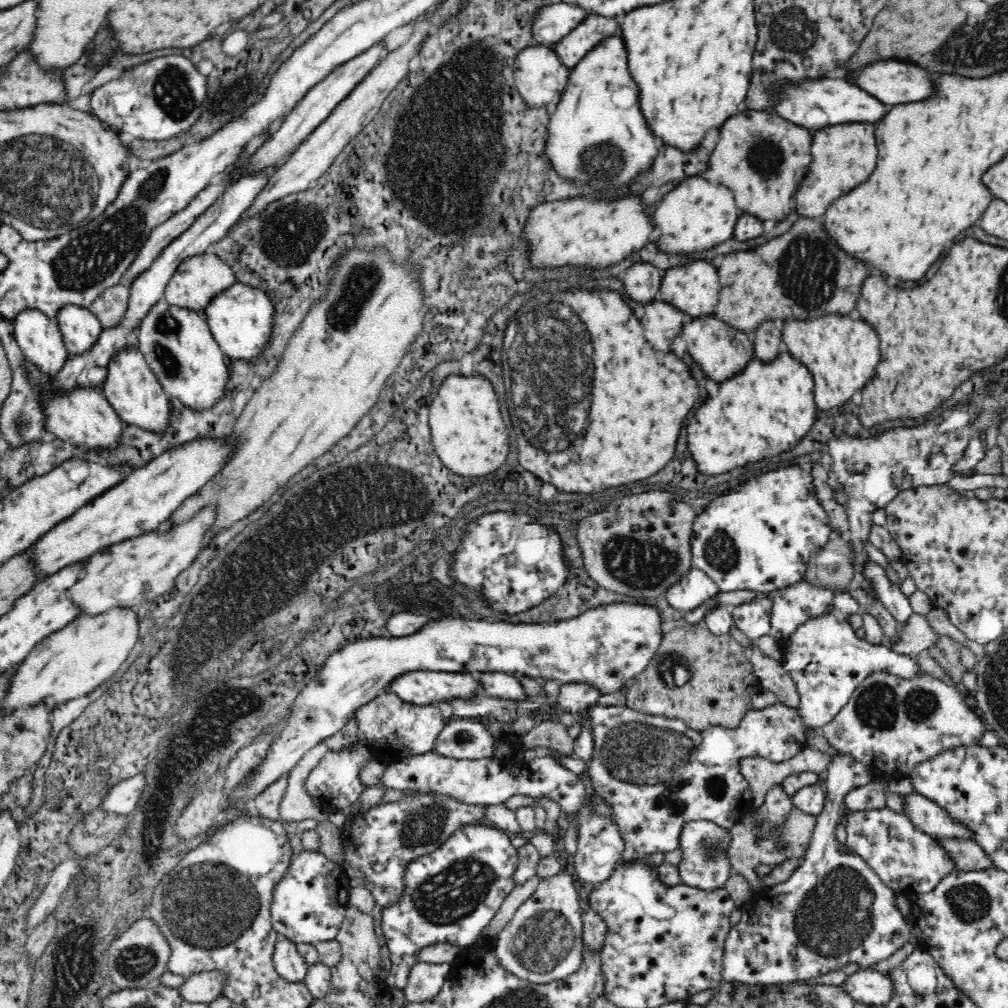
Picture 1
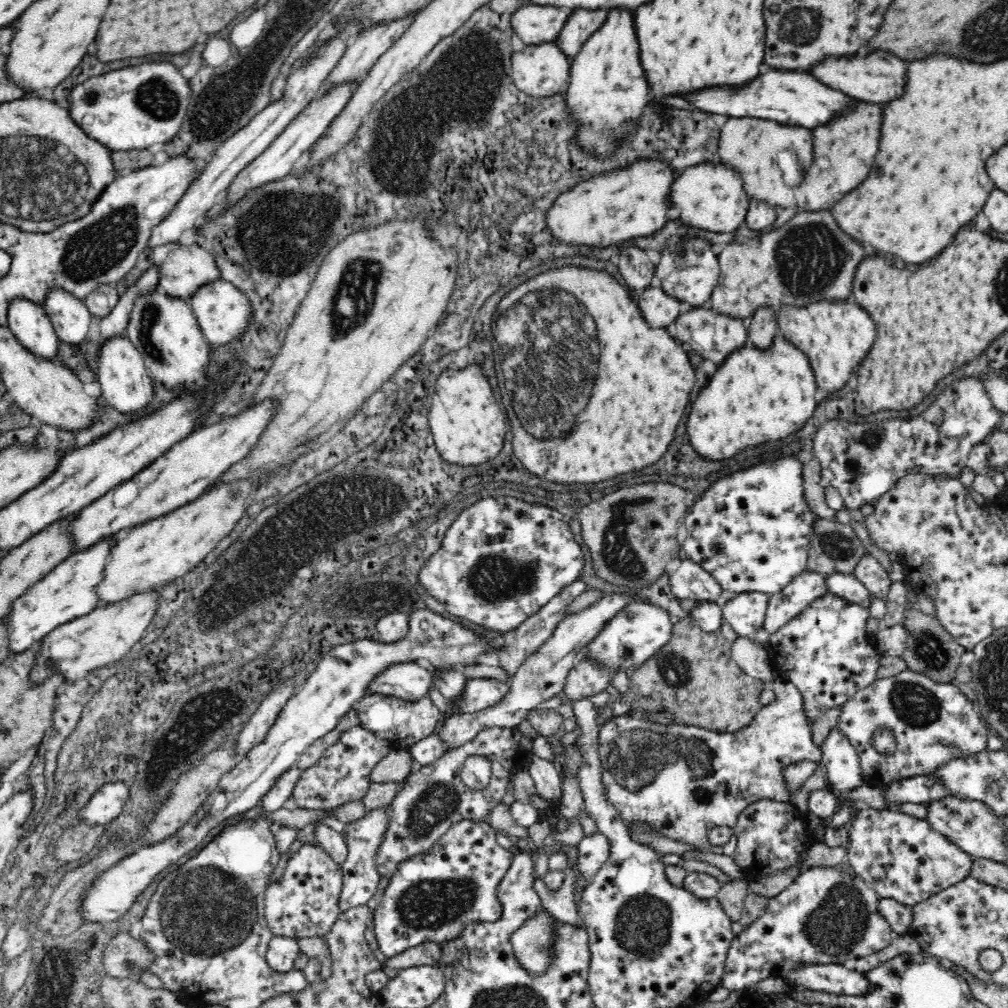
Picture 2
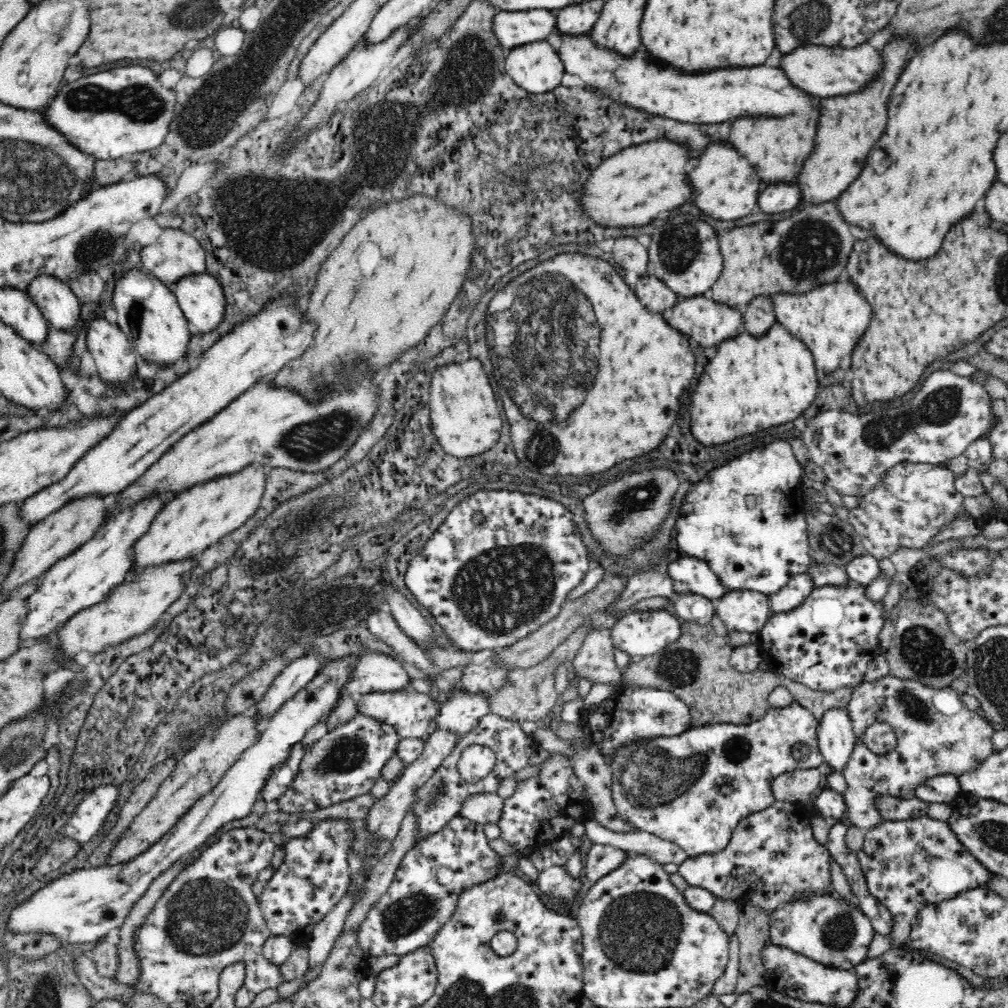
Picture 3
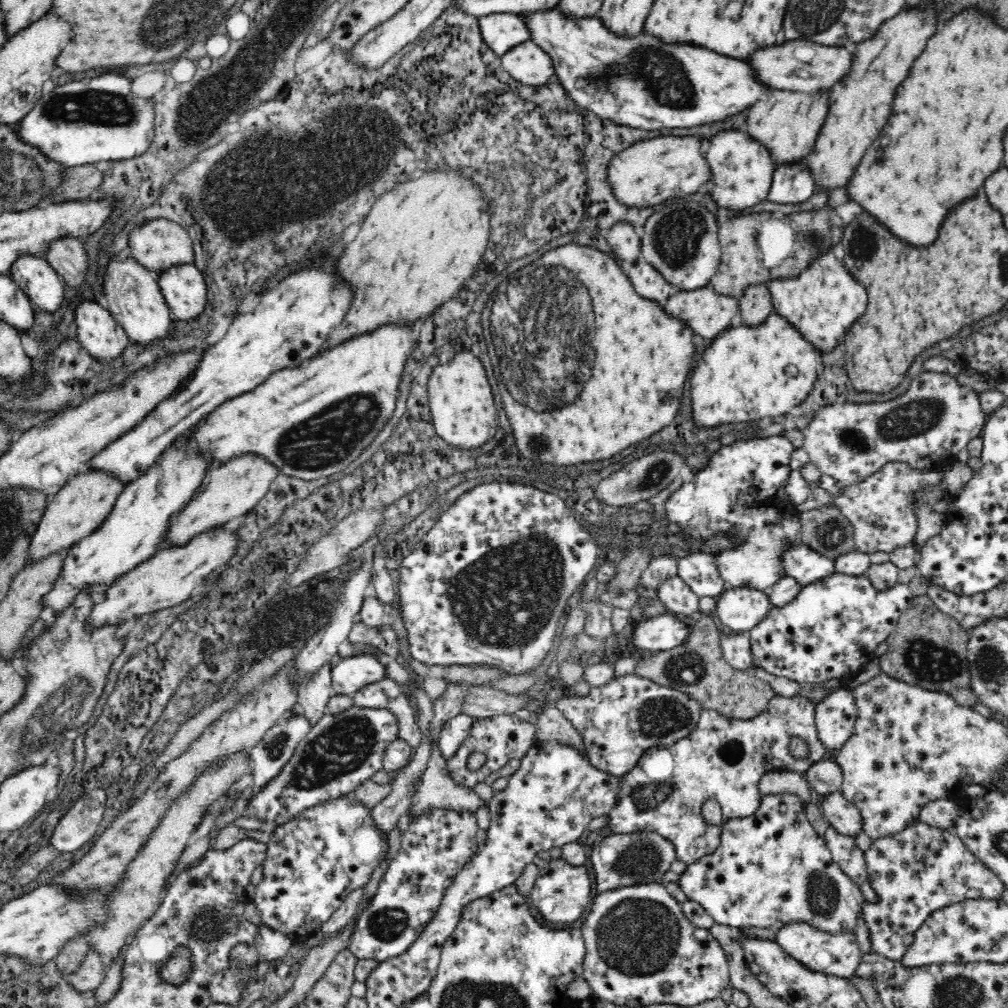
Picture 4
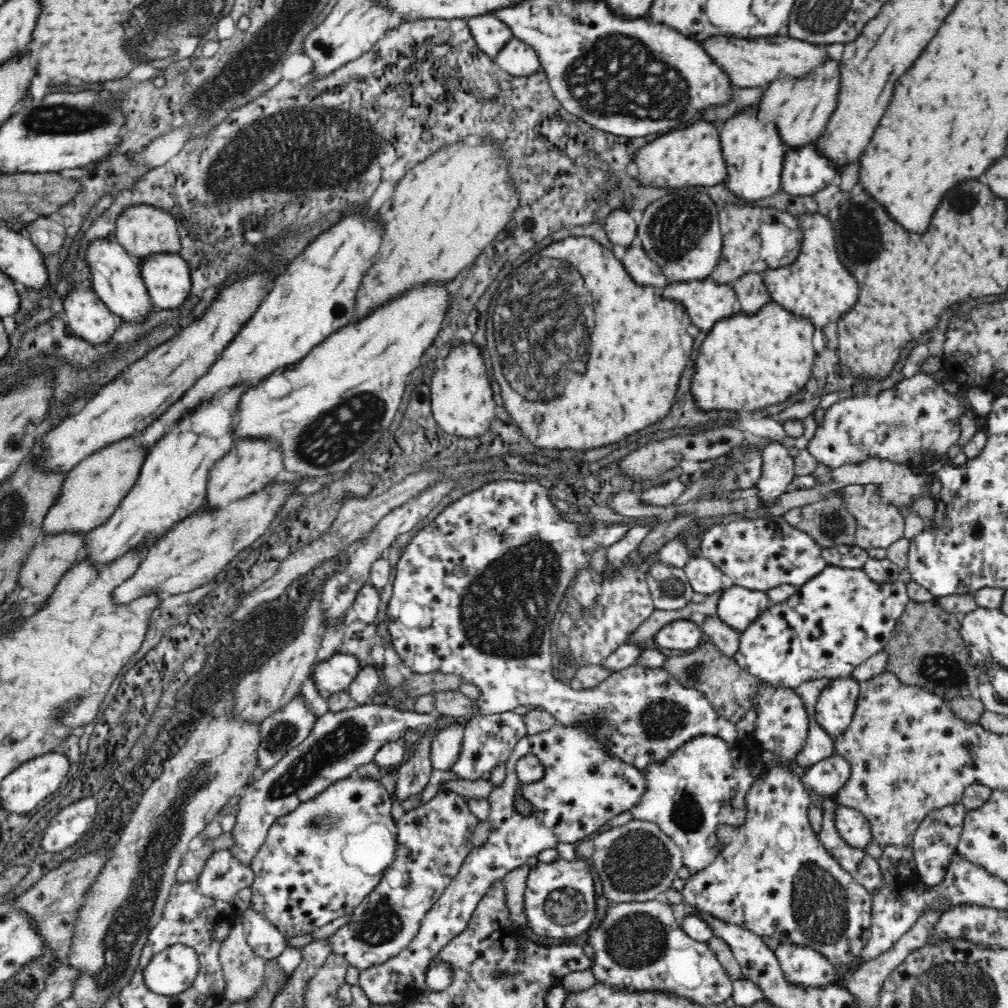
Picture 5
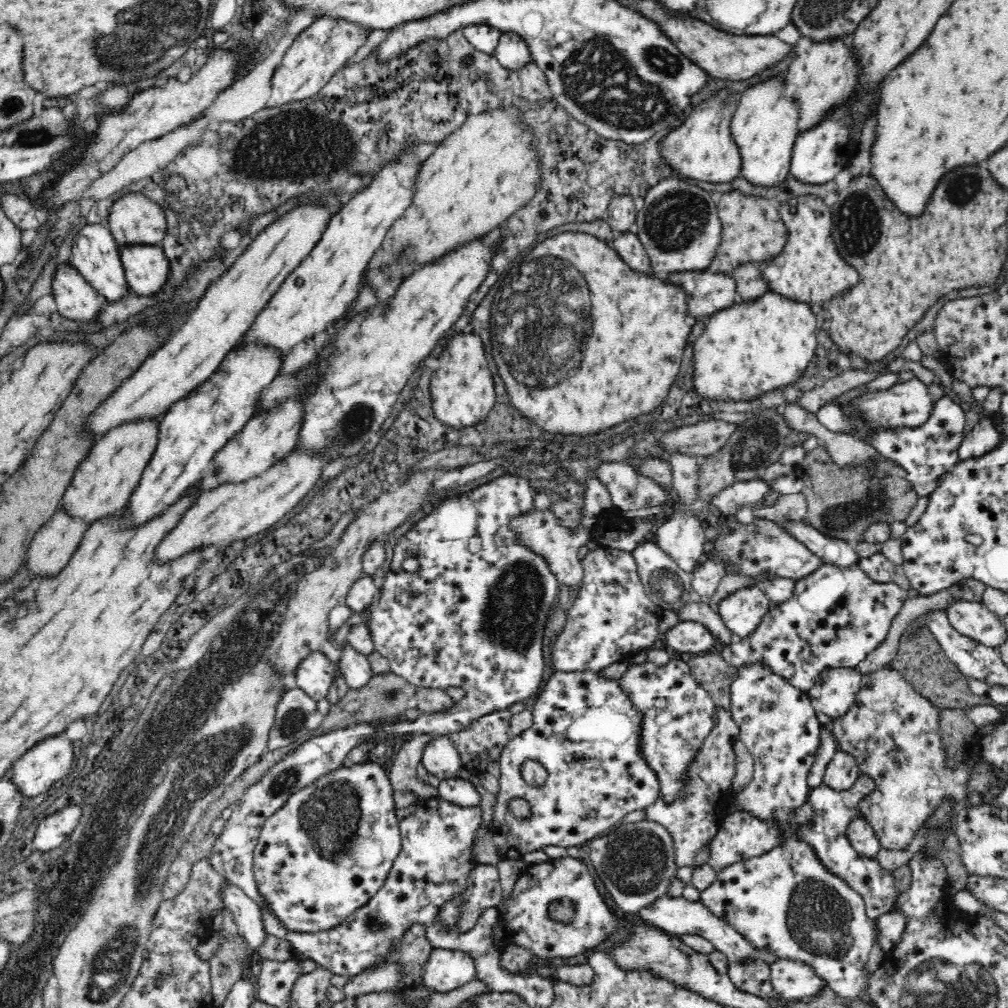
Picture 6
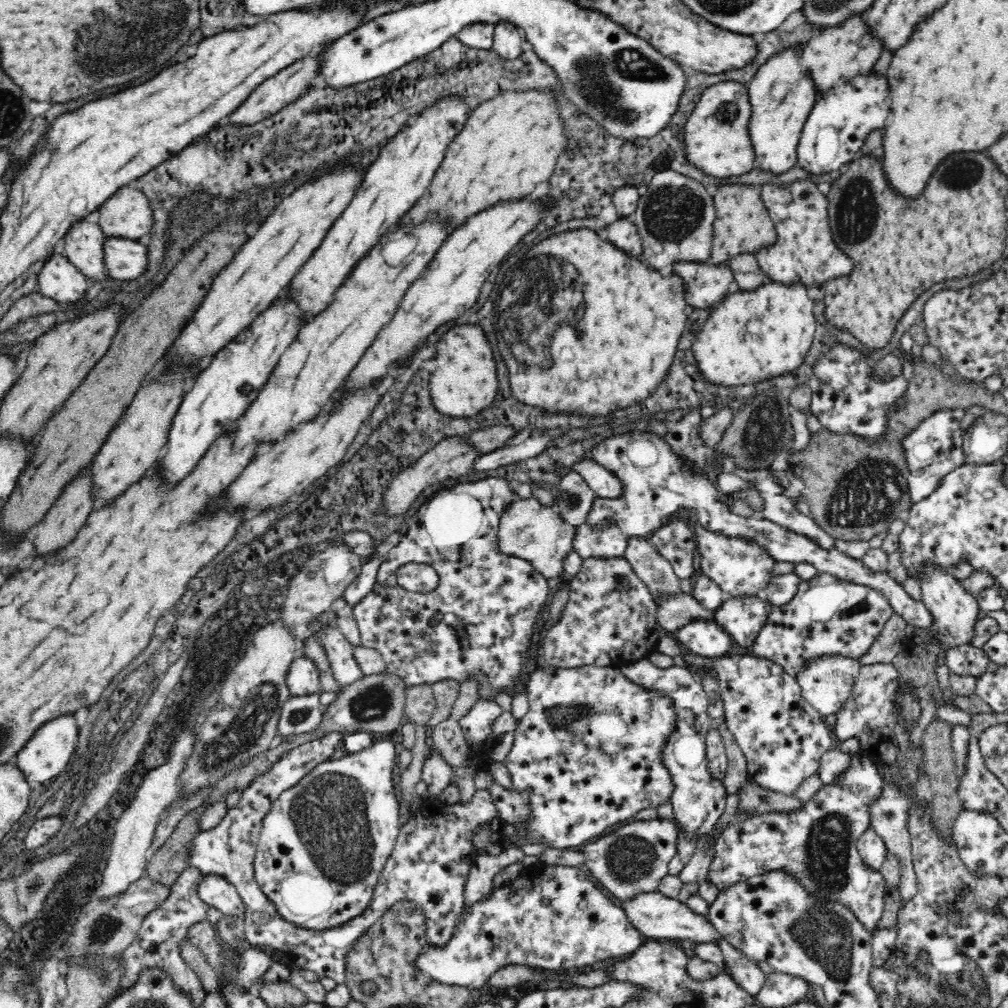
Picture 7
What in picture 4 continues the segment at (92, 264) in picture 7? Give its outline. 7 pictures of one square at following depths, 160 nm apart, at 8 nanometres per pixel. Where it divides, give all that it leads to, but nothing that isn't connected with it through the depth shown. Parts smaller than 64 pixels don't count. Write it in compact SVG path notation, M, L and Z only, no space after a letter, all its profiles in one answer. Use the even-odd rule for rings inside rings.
M110 257L106 260L102 301L104 307L127 332L129 340L139 344L152 344L171 332L175 318L160 293L160 287L156 281L159 274L141 266L132 257L126 259L115 260L114 257Z

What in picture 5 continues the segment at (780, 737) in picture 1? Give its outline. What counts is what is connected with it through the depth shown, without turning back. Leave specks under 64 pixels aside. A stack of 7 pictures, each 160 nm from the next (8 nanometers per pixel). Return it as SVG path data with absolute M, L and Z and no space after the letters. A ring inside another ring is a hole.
M748 711L735 725L739 732L739 745L728 745L716 735L700 735L684 743L676 754L662 766L650 766L645 770L647 789L641 801L630 809L636 820L656 823L682 851L686 868L696 874L716 860L718 848L717 828L720 825L736 826L746 818L746 792L750 790L755 778L750 775L748 766L751 759L761 758L761 750L754 741L754 720L756 713ZM809 718L809 731L804 752L796 758L797 766L807 771L814 764L818 764L835 754L834 737L828 734L816 719Z

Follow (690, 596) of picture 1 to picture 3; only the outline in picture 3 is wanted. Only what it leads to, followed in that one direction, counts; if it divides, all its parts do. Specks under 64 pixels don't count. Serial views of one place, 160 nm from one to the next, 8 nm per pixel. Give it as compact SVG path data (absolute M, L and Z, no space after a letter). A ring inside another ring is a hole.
M679 556L667 566L667 573L673 580L675 592L692 592L702 595L711 601L716 601L728 591L721 583L718 575L708 566L708 563L696 557Z

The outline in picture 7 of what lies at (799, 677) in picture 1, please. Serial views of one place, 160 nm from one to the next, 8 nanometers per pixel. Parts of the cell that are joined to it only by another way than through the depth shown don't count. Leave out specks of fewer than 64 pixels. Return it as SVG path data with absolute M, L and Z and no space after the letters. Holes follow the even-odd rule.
M818 573L800 583L788 604L772 605L766 625L749 650L759 659L770 660L796 677L809 661L819 657L841 655L859 660L882 633L892 614L890 603L880 591Z

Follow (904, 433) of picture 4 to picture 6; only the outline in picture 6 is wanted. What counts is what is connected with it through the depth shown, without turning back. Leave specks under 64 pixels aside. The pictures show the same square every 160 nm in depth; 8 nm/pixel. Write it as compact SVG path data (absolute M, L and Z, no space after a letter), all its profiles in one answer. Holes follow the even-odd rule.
M916 377L907 382L896 383L887 389L858 396L846 405L846 412L859 414L869 426L875 428L908 428L912 432L930 421L935 403L930 399L927 384Z

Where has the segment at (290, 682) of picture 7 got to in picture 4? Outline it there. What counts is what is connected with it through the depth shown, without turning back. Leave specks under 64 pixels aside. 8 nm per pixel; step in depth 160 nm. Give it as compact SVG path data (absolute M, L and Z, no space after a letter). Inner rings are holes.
M352 656L341 658L331 668L331 691L334 695L350 695L368 684L379 682L386 677L384 664L372 656Z

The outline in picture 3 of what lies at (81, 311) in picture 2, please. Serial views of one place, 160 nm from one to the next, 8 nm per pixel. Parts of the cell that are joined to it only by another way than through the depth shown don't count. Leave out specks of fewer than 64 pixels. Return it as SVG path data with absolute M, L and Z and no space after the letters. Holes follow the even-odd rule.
M48 274L30 282L26 292L54 328L72 330L80 318L80 300L68 283Z

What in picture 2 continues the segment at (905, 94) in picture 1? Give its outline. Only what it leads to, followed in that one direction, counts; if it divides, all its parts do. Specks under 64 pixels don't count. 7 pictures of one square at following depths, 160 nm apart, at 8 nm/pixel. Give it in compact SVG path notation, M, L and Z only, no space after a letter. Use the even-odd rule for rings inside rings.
M884 50L870 51L864 57L855 54L846 54L846 56L828 56L814 64L810 70L814 78L820 78L826 86L840 90L852 98L866 100L866 102L888 102L898 96L902 96L904 90L904 78L906 78L906 64L892 56L891 52Z

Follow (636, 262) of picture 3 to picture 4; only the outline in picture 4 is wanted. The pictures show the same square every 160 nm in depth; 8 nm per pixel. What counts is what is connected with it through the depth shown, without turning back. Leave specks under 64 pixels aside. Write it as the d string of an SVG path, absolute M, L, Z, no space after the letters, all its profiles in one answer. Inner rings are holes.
M618 220L612 224L608 230L608 236L605 238L614 256L628 260L630 263L636 263L638 254L641 250L641 238L636 235L634 225L627 220Z

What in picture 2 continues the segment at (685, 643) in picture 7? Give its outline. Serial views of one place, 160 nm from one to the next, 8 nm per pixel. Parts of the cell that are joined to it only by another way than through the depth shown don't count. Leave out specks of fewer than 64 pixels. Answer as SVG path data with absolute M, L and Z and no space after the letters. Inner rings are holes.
M634 601L620 614L616 614L612 622L608 622L603 630L594 637L584 650L583 657L592 657L600 663L604 663L611 670L618 671L619 668L636 668L648 661L648 658L657 654L670 640L672 640L672 630L674 624L670 621L670 616L666 610L662 610L658 605L653 605L648 601L637 603Z

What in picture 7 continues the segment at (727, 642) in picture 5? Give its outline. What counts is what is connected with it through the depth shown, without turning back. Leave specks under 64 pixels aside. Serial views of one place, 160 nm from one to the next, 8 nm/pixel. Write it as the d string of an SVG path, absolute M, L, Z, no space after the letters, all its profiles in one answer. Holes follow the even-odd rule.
M676 592L676 594L662 594L652 596L656 608L658 625L672 633L684 628L693 621L714 619L714 612L707 612L700 603L690 594Z

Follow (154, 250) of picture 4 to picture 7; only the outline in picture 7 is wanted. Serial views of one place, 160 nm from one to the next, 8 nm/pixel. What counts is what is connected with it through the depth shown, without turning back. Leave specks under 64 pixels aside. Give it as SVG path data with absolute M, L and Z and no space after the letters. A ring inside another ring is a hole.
M132 185L119 188L99 207L98 224L107 237L136 241L152 228L150 200Z

